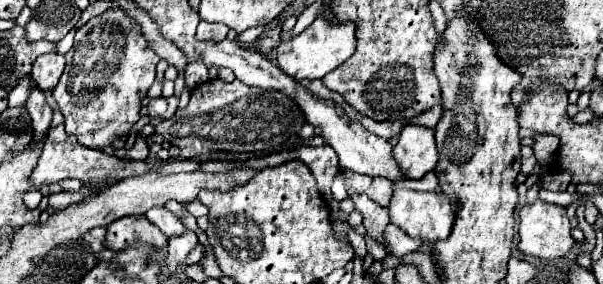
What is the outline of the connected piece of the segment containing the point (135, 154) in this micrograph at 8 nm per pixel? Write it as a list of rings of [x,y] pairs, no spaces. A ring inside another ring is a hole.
[[[139,133],[137,134],[137,140],[134,144],[134,147],[131,149],[117,149],[113,153],[118,158],[130,158],[134,160],[139,160],[142,162],[146,162],[146,159],[149,154],[149,146],[145,142],[145,137],[140,135]]]

